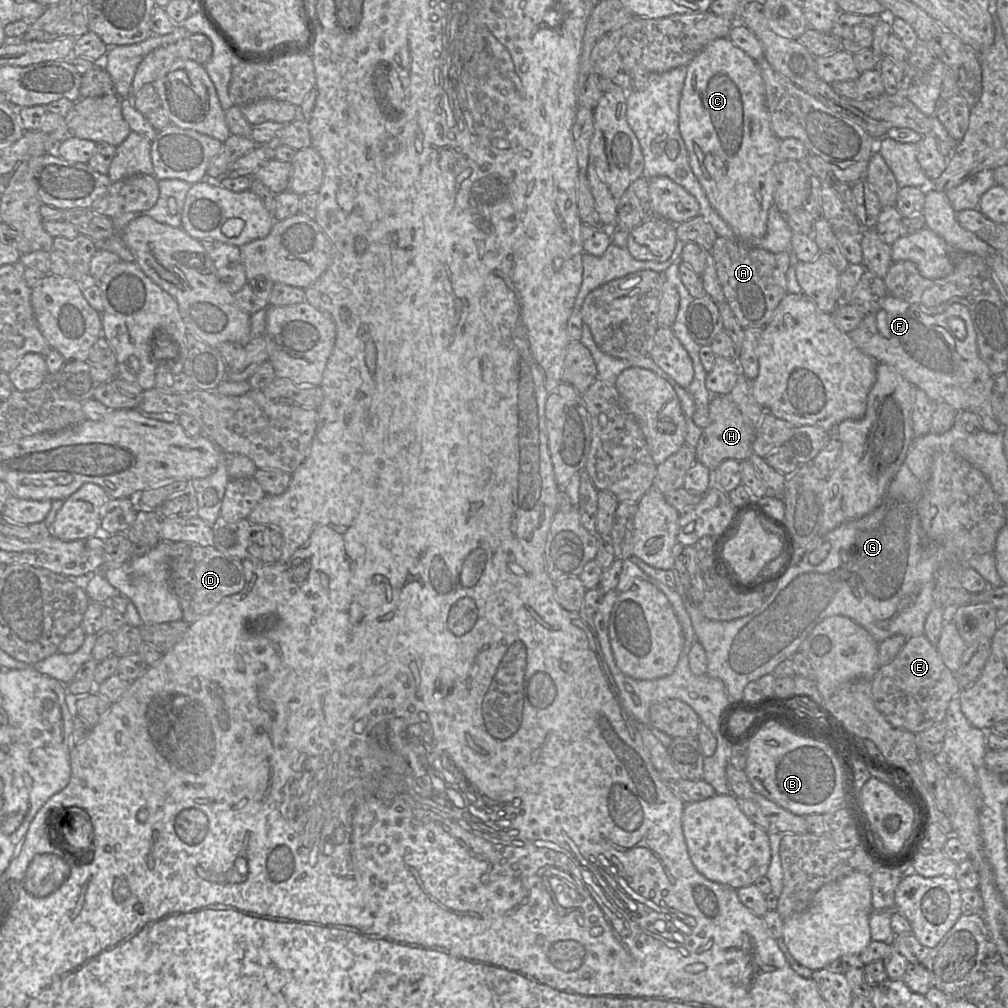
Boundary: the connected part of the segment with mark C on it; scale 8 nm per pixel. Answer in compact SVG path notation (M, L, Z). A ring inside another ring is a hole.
M728 38L710 42L686 66L679 131L691 169L715 211L744 243L767 232L780 139L774 134L758 64Z

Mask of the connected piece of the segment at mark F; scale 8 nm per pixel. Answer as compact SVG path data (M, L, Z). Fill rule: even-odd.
M886 295L849 336L863 353L892 367L905 380L925 392L933 403L946 402L958 412L976 413L982 429L988 432L997 433L1004 427L992 417L990 398L994 393L994 375L979 356L967 307L956 303L941 314L928 315L917 304ZM953 317L964 322L966 334L963 339L956 338L947 325Z

